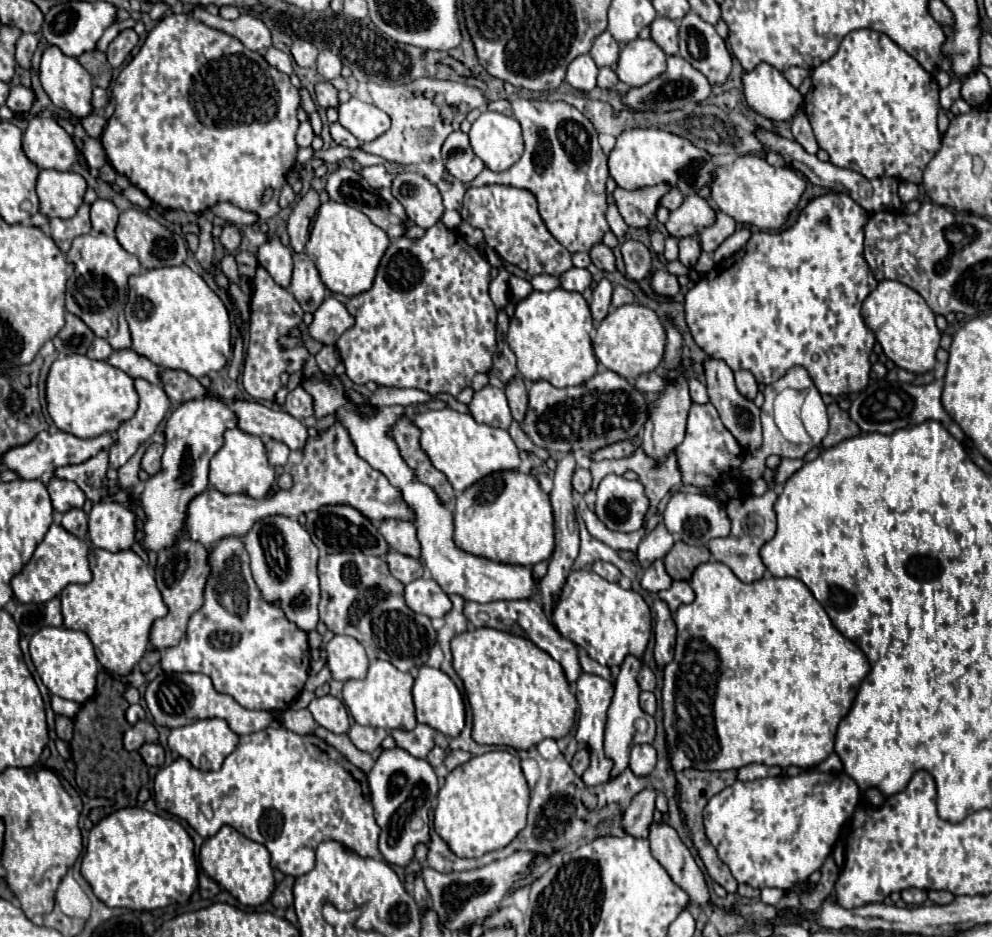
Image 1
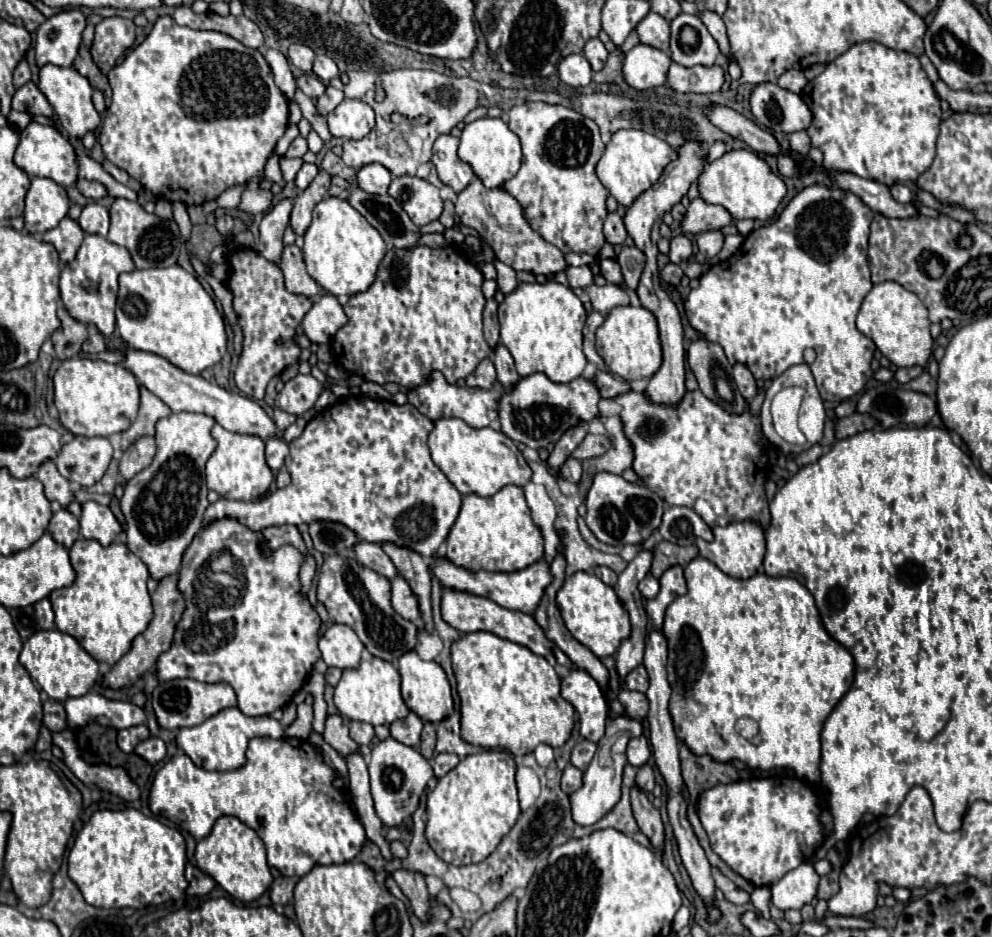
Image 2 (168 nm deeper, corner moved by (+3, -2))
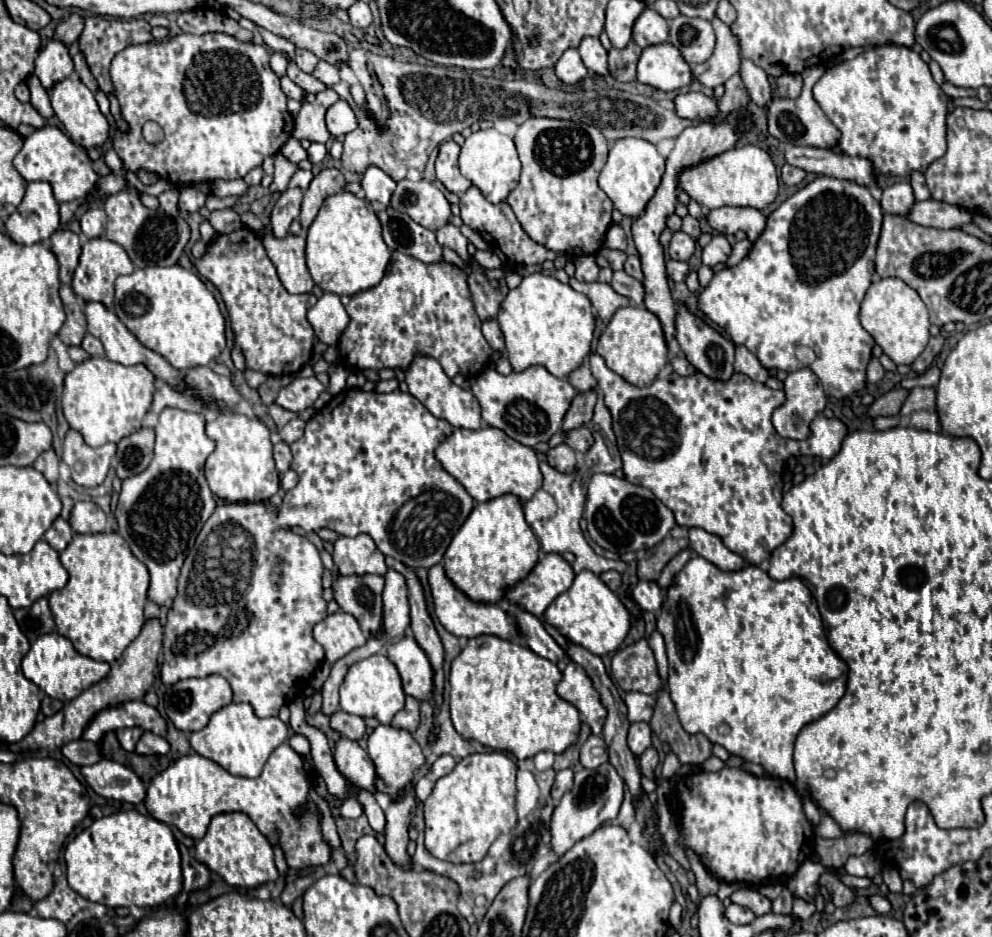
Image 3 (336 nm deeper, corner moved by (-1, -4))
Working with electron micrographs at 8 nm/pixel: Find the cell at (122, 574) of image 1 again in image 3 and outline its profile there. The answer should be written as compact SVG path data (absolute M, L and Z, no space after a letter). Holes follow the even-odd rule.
M117 533L75 535L61 553L61 563L69 573L69 581L61 591L49 595L57 631L71 639L81 655L105 663L117 661L145 623L143 609L149 589L147 567L131 555L127 541Z

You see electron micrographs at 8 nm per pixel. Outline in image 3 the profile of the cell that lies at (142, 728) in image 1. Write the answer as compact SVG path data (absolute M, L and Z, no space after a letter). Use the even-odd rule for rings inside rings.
M131 727L131 729L119 729L116 731L117 737L119 737L119 743L125 751L135 751L135 745L139 741L139 737L143 735L143 729L141 727Z

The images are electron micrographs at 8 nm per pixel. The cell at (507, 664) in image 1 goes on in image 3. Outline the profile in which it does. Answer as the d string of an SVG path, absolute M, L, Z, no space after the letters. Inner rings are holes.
M479 635L467 641L465 649L451 663L451 719L457 733L467 741L479 741L497 751L509 751L517 759L527 759L539 751L563 753L577 741L581 719L579 711L557 695L561 671L549 659L539 657L529 647L499 639L495 635Z

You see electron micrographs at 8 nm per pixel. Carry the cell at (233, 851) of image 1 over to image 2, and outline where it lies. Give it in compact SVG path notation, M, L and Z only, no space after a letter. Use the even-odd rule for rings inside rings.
M231 815L219 817L213 825L213 831L197 843L195 859L197 859L197 867L203 873L211 875L231 897L245 903L259 899L273 881L273 875L267 865L263 841L251 827L247 827L237 817Z

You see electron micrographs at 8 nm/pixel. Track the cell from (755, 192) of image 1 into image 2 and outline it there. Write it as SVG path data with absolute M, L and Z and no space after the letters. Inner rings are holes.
M731 149L723 157L707 163L705 171L697 179L699 197L705 203L725 207L735 219L761 219L767 221L775 215L781 199L787 193L787 187L781 177L777 177L771 167L755 151L749 149Z

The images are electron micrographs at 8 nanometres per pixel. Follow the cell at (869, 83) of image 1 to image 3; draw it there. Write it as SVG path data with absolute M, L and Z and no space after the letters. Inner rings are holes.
M883 45L859 53L855 59L835 65L823 73L813 87L813 97L831 123L841 131L835 145L837 153L869 159L877 175L907 177L913 171L925 173L927 167L945 155L945 115L949 97L933 81L927 63L909 47Z

